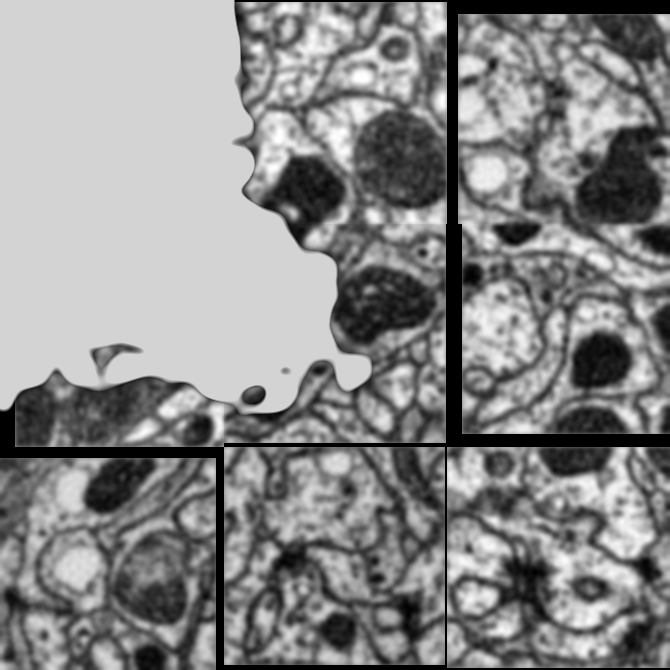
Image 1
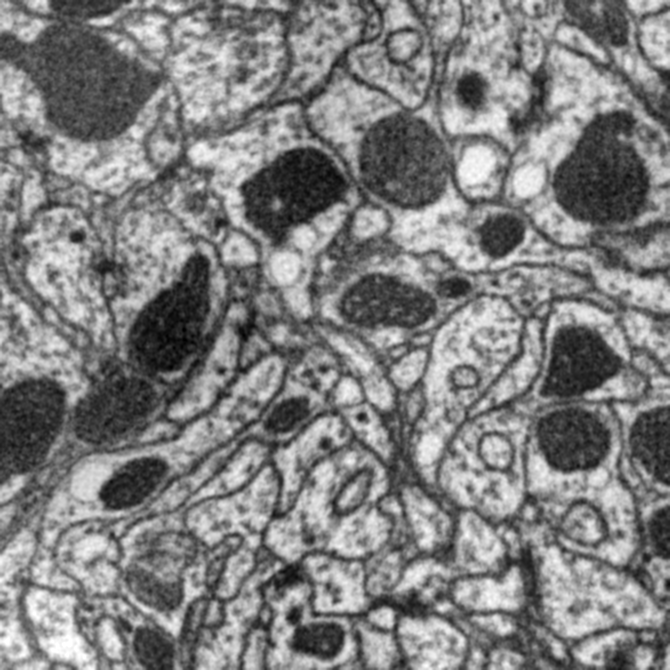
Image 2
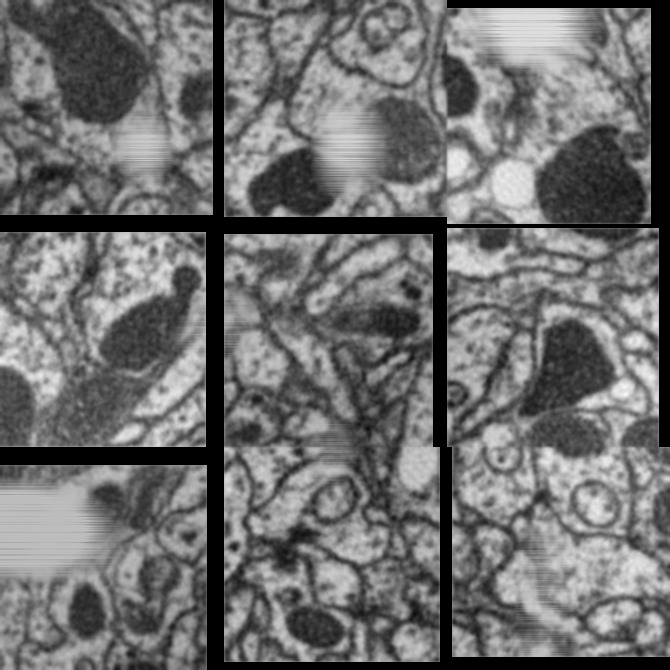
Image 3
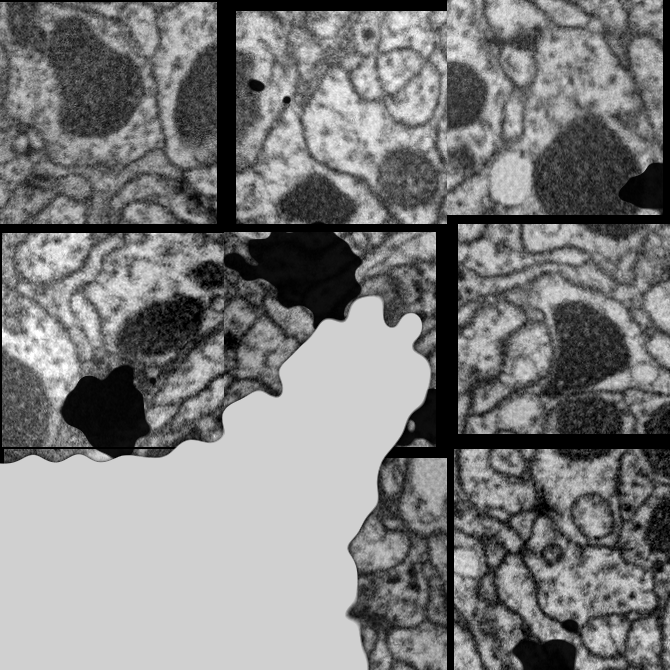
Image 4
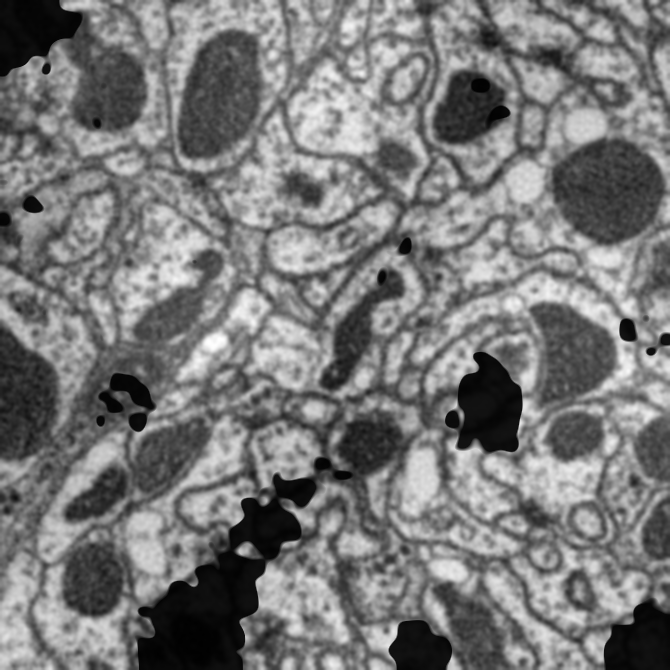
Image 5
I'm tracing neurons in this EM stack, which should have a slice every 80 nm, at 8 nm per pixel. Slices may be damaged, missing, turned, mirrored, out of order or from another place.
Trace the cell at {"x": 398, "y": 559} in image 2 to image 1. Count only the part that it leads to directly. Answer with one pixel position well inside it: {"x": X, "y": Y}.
{"x": 385, "y": 563}

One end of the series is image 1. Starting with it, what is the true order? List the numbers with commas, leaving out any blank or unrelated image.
1, 2, 3, 4, 5

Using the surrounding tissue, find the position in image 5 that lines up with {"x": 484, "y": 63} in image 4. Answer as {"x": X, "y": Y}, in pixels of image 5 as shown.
{"x": 501, "y": 71}

